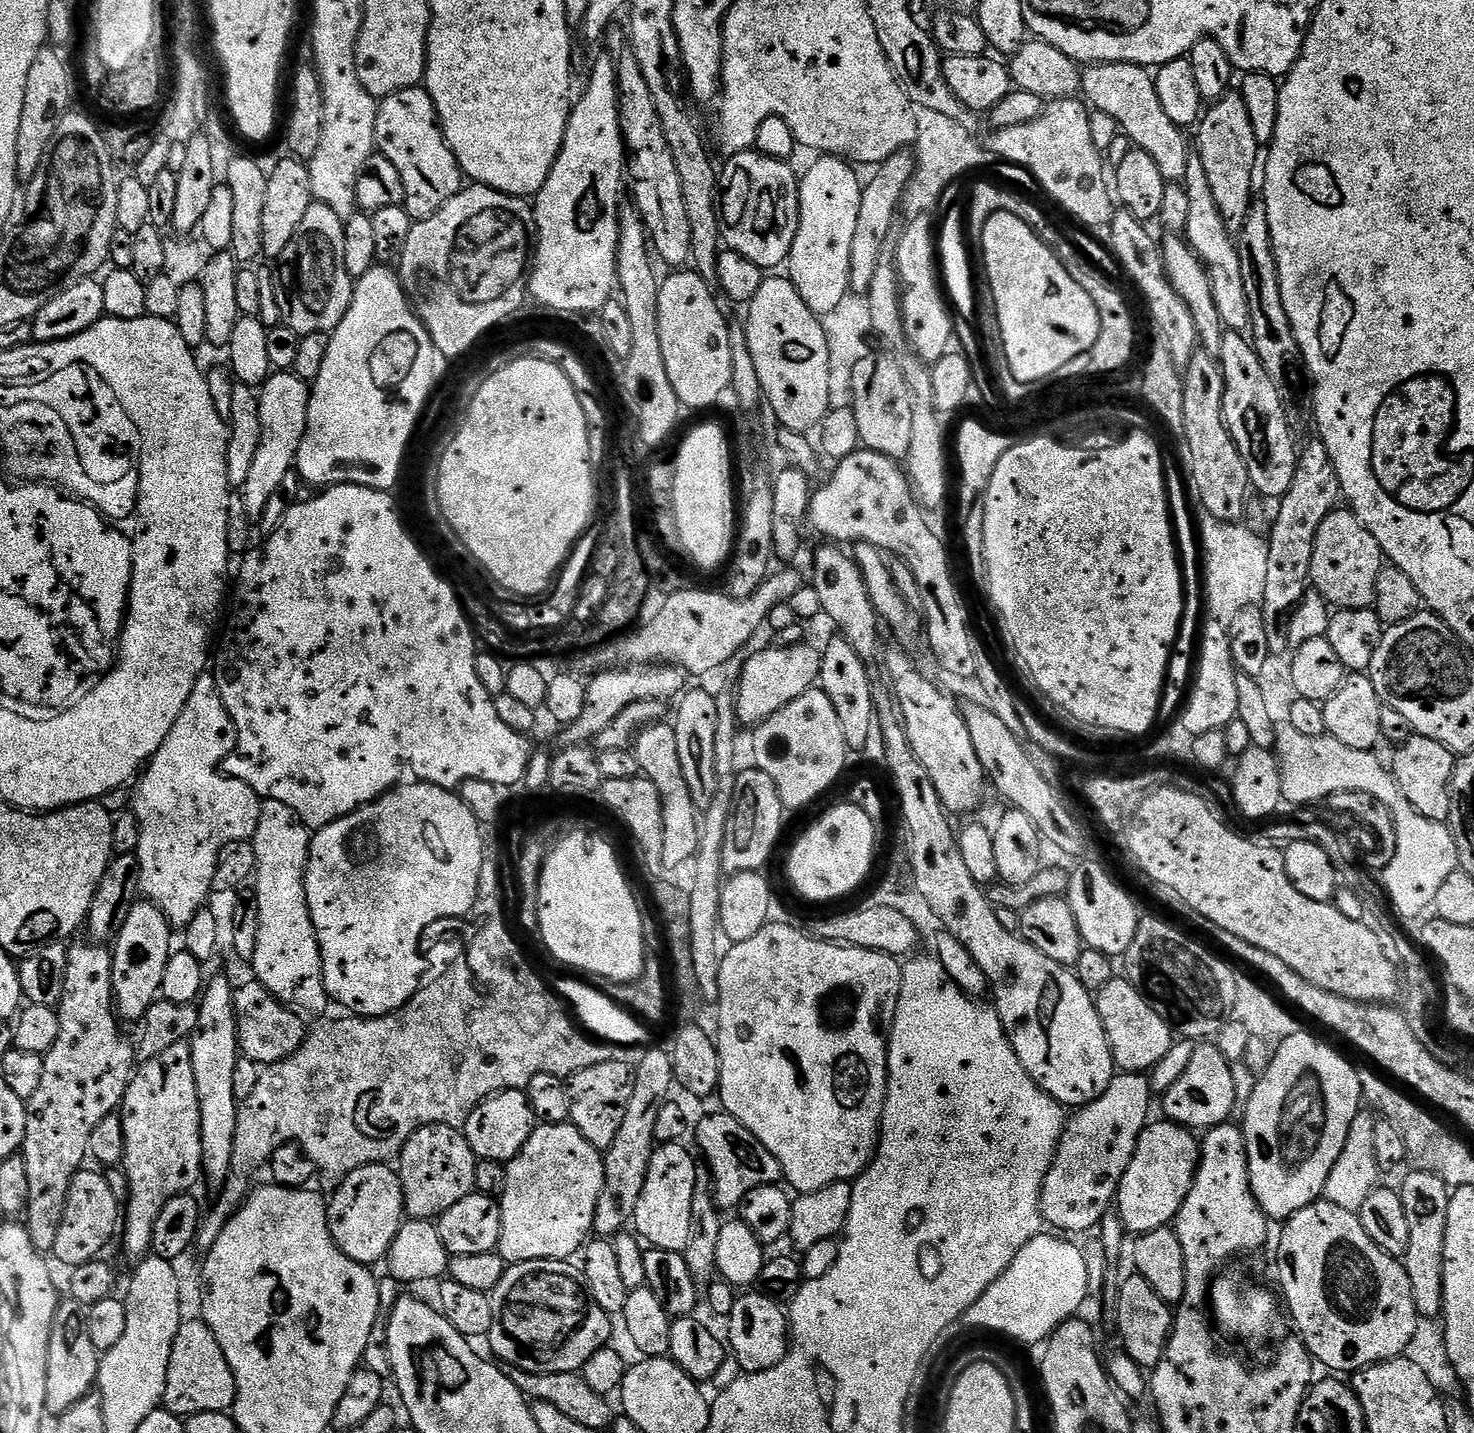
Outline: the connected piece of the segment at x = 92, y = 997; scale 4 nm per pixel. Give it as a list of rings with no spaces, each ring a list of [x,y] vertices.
[[[73,943],[71,947],[68,948],[66,986],[64,987],[64,993],[58,1005],[58,1042],[54,1042],[54,1046],[44,1056],[42,1082],[38,1085],[38,1091],[34,1094],[34,1098],[30,1098],[26,1102],[28,1117],[26,1118],[26,1138],[24,1139],[22,1149],[22,1155],[26,1162],[26,1178],[30,1178],[30,1198],[28,1199],[28,1207],[26,1209],[26,1223],[28,1225],[30,1240],[34,1242],[34,1246],[41,1254],[51,1253],[54,1242],[58,1239],[58,1226],[62,1226],[62,1214],[66,1210],[66,1198],[70,1190],[70,1182],[76,1177],[76,1173],[85,1167],[84,1160],[87,1161],[89,1159],[88,1147],[90,1146],[90,1134],[94,1134],[94,1126],[98,1126],[98,1122],[102,1122],[102,1118],[113,1115],[113,1113],[123,1105],[128,1083],[132,1081],[132,1077],[138,1067],[137,1045],[133,1043],[132,1040],[130,1042],[124,1037],[124,1032],[120,1029],[120,1027],[122,1027],[121,1021],[114,1015],[111,951],[109,951],[103,943],[87,943],[88,944]]]

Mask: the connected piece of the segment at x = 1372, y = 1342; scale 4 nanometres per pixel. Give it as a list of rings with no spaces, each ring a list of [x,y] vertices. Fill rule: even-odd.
[[[1321,1198],[1295,1212],[1281,1228],[1284,1229],[1280,1232],[1280,1245],[1276,1248],[1279,1291],[1287,1315],[1289,1312],[1296,1323],[1295,1335],[1307,1346],[1313,1361],[1317,1365],[1325,1364],[1332,1374],[1354,1374],[1360,1368],[1405,1355],[1418,1323],[1414,1294],[1410,1294],[1410,1278],[1406,1278],[1403,1263],[1386,1254],[1386,1250],[1378,1247],[1374,1238],[1366,1234],[1359,1215]]]

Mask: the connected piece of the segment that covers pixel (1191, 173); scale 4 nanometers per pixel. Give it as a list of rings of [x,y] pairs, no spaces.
[[[1199,151],[1189,153],[1182,182],[1189,195],[1189,221],[1184,231],[1186,240],[1208,271],[1215,306],[1223,325],[1231,331],[1245,331],[1250,326],[1249,303],[1246,302],[1246,290],[1242,281],[1239,247],[1226,226],[1225,218],[1218,210],[1217,202],[1214,201]]]

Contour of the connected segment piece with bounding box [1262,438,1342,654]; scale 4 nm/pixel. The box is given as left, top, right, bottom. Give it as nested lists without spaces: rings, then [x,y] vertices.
[[[1312,438],[1305,448],[1299,449],[1293,484],[1278,500],[1280,509],[1276,512],[1272,533],[1266,536],[1266,594],[1262,607],[1266,618],[1266,638],[1270,638],[1273,653],[1280,654],[1288,648],[1290,618],[1300,599],[1310,590],[1314,538],[1318,534],[1318,526],[1322,526],[1322,522],[1334,511],[1336,499],[1339,501],[1341,496],[1340,479],[1334,470],[1334,462],[1330,462],[1330,454],[1323,442]]]

